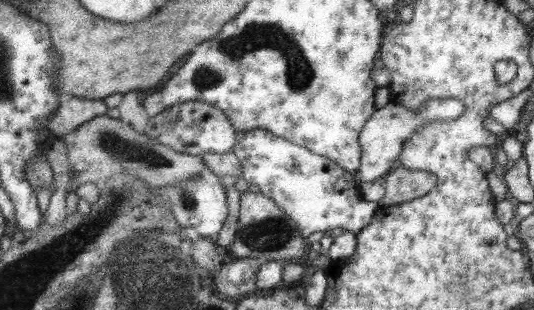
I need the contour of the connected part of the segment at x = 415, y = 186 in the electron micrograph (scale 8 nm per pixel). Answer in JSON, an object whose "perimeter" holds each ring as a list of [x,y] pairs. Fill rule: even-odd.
{"perimeter":[[[399,166],[390,170],[381,180],[384,187],[382,199],[376,202],[379,207],[398,207],[404,202],[422,197],[429,193],[437,182],[429,172],[413,171]]]}

